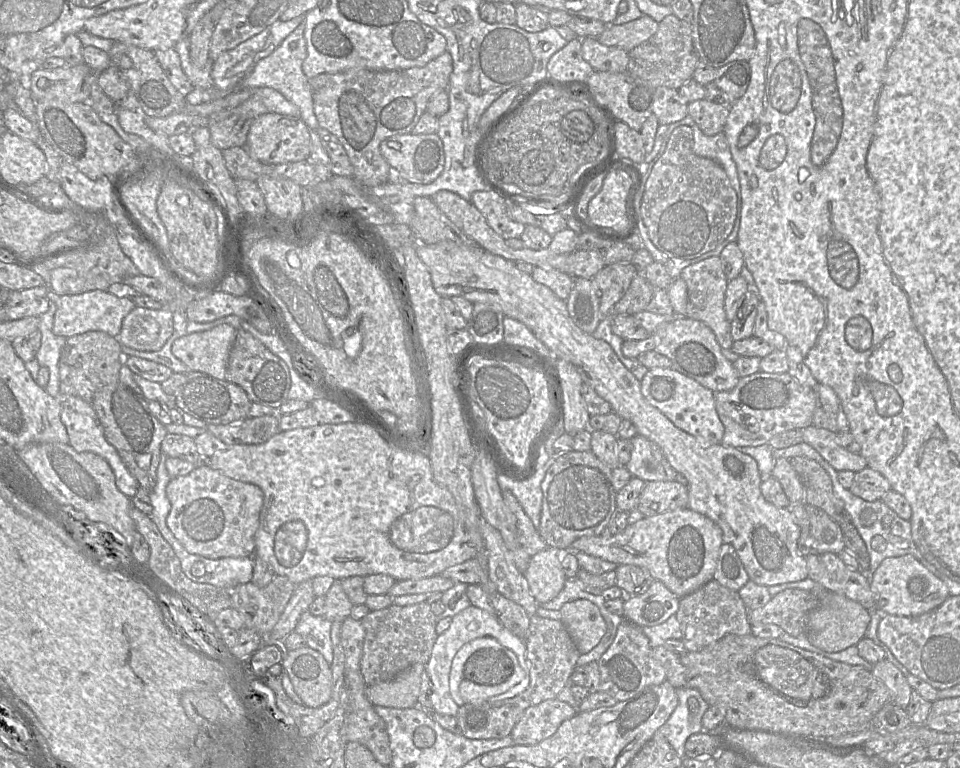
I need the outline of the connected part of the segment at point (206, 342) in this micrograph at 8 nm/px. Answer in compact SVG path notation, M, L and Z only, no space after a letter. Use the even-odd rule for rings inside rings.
M229 324L186 334L176 339L172 354L190 371L205 373L218 380L225 380L230 350L237 330Z

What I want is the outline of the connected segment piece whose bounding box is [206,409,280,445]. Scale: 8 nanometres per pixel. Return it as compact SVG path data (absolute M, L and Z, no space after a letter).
M275 413L229 425L207 425L206 429L227 445L261 444L280 432L280 416Z

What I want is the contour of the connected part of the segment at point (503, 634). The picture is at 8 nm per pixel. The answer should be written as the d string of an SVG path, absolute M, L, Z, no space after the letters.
M471 604L467 608L453 616L451 624L448 627L448 629L437 636L431 651L430 658L425 665L426 671L428 672L429 679L432 685L431 701L432 709L434 712L454 717L456 716L459 706L452 699L449 689L449 676L452 660L457 651L464 644L476 638L485 636L495 638L504 647L512 650L516 654L518 662L525 672L525 677L522 681L520 681L518 684L510 688L508 691L489 698L488 701L495 702L513 698L518 694L522 693L528 687L530 683L530 677L529 667L526 658L527 648L525 640L519 638L518 636L514 635L511 631L509 631L507 628L505 628L495 616Z

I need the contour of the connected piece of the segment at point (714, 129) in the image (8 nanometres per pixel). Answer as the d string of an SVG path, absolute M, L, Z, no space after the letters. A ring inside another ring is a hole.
M705 98L688 104L688 116L708 136L723 132L729 110L729 106L722 106Z

